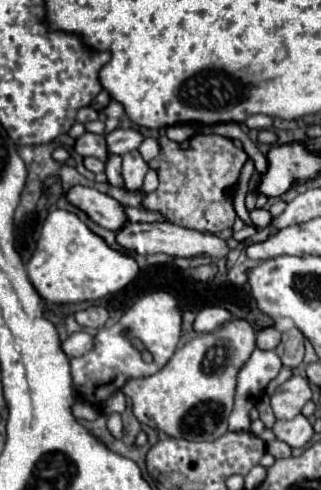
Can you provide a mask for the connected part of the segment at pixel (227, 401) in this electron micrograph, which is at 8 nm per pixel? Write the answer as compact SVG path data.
M234 318L210 334L200 334L174 352L168 364L152 376L128 380L120 392L132 400L132 412L140 424L160 430L170 438L194 442L218 440L228 432L236 372L256 348L256 332L245 319Z

